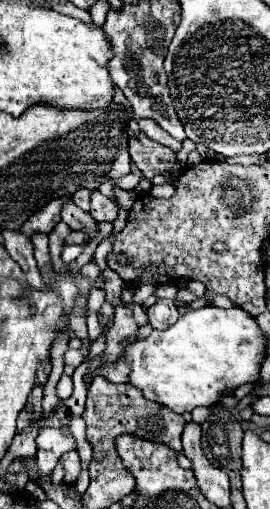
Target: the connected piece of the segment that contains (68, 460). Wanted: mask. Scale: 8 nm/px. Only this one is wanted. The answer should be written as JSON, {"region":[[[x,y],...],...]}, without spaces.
{"region":[[[73,450],[73,452],[67,452],[61,456],[61,462],[65,466],[65,484],[75,484],[79,472],[81,472],[81,462],[79,462],[79,454]]]}

